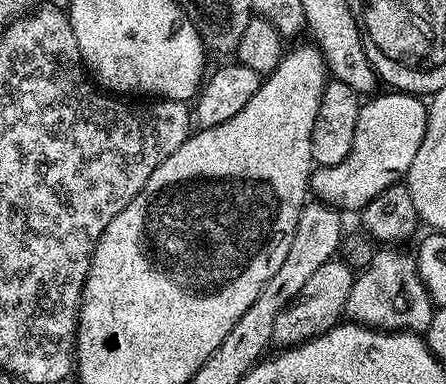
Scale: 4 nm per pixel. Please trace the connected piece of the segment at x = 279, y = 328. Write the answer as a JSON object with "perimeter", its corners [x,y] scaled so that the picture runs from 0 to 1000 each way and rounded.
{"perimeter":[[[747,669],[740,680],[713,690],[713,703],[695,719],[695,732],[677,742],[668,773],[659,773],[659,784],[650,784],[641,805],[623,815],[623,836],[614,836],[612,896],[628,909],[664,904],[731,867],[765,839],[774,828],[776,779],[785,766],[791,724],[789,698],[776,693],[760,669]]]}

